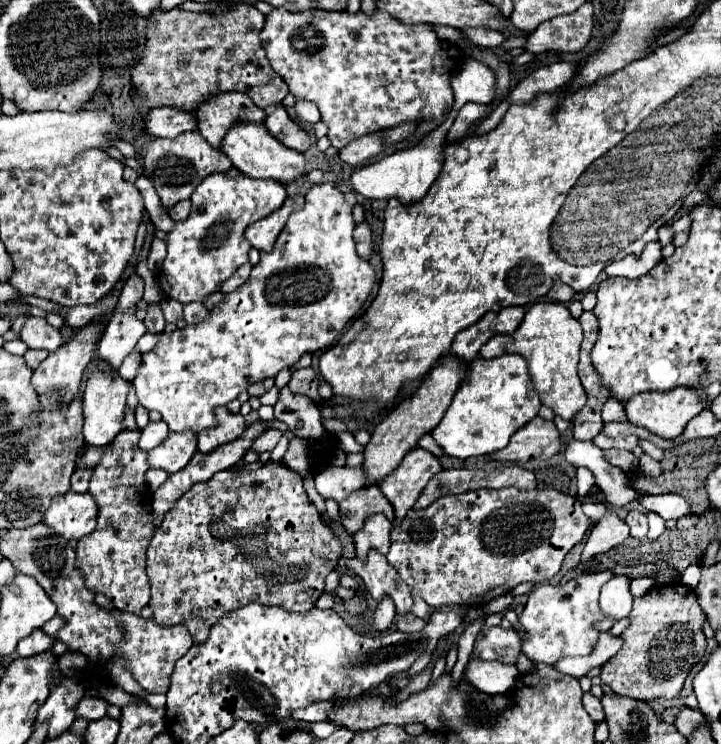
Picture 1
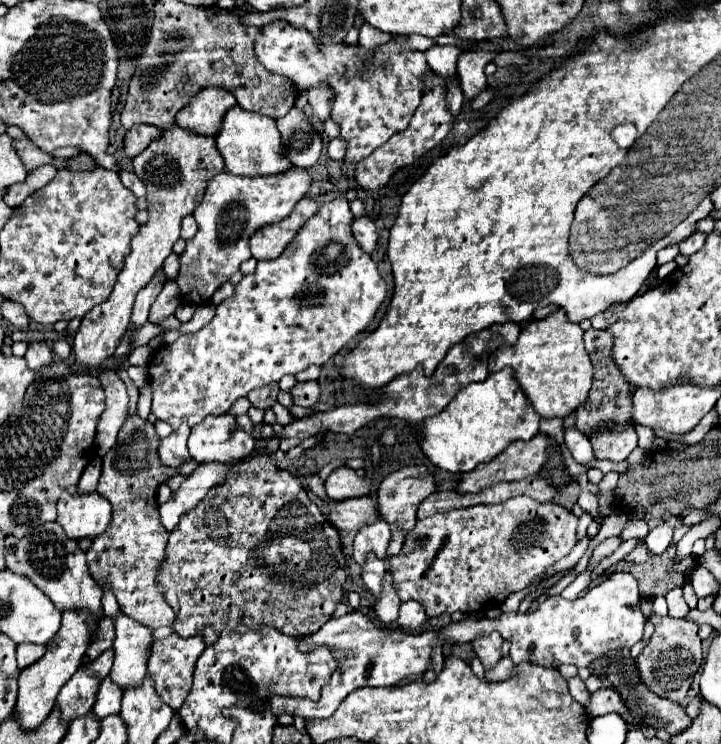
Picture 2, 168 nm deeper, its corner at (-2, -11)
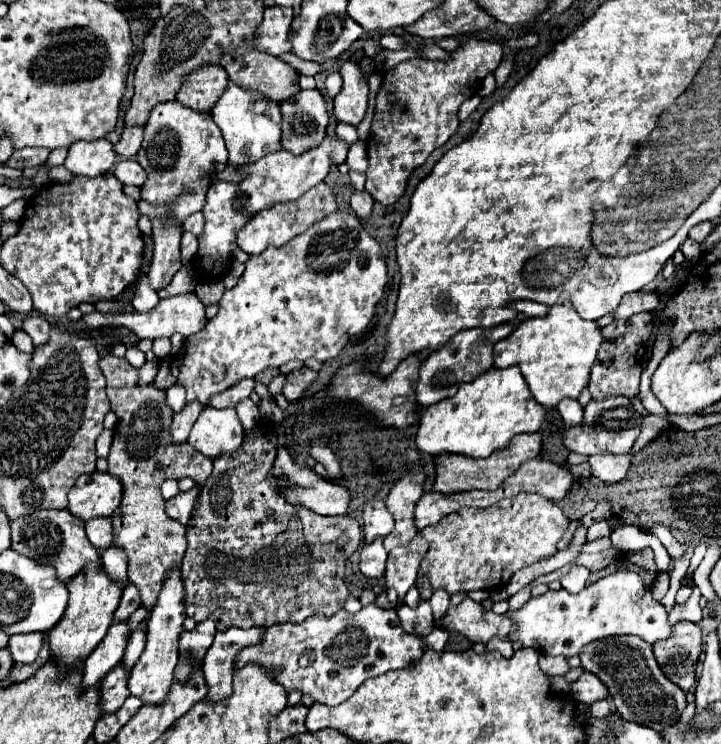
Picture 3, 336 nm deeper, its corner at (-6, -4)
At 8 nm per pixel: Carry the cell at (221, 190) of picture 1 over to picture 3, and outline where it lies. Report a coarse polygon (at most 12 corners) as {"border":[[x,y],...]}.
{"border":[[324,137],[284,149],[214,183],[196,265],[220,277],[236,229],[258,211],[302,197],[344,163],[348,145]]}

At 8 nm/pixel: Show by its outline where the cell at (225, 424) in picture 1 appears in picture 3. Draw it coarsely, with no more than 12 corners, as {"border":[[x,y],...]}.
{"border":[[206,407],[188,443],[212,459],[234,453],[244,427],[236,409]]}

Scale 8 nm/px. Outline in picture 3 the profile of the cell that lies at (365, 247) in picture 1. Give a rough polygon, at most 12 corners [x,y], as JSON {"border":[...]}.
{"border":[[352,191],[350,207],[360,219],[370,217],[374,199],[368,191]]}

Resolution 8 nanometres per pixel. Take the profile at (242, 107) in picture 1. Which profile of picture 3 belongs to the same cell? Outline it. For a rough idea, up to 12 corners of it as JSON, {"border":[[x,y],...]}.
{"border":[[202,65],[182,79],[176,101],[210,111],[226,89],[220,65]]}

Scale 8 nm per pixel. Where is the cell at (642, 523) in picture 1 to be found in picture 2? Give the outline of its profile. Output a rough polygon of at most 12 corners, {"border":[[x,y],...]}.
{"border":[[626,540],[594,570],[594,578],[598,578],[608,566],[622,560],[630,554],[640,540]]}

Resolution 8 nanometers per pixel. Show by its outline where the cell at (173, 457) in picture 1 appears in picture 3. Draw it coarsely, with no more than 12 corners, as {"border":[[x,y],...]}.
{"border":[[188,401],[174,415],[170,433],[184,443],[204,405]]}

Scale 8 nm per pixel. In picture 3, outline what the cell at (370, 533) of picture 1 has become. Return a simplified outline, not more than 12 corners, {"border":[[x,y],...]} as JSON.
{"border":[[384,501],[364,505],[362,529],[366,543],[386,537],[394,517]]}

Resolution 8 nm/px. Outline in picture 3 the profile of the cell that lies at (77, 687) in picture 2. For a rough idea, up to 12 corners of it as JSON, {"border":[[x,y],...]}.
{"border":[[128,619],[110,625],[84,661],[84,687],[100,683],[122,661]]}

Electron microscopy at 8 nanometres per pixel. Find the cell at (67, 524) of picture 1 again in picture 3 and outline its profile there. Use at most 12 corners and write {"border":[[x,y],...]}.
{"border":[[110,473],[82,475],[68,511],[88,521],[110,517],[122,483]]}

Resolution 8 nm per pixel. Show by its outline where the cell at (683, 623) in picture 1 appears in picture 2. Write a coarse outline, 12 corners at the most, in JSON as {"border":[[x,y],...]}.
{"border":[[654,618],[640,682],[684,702],[702,662],[698,624]]}

